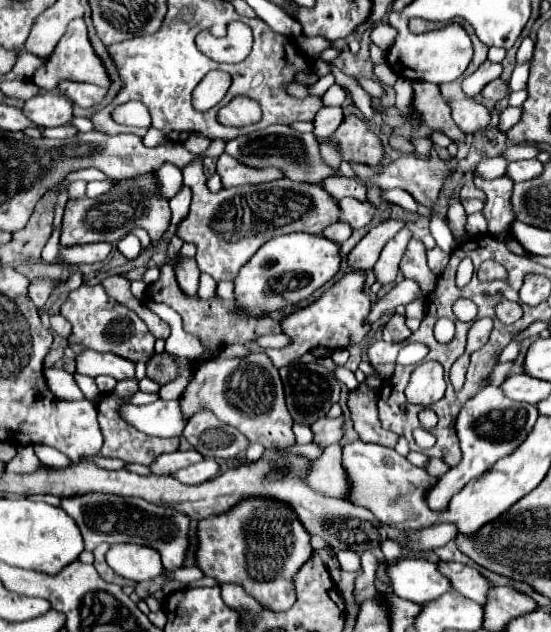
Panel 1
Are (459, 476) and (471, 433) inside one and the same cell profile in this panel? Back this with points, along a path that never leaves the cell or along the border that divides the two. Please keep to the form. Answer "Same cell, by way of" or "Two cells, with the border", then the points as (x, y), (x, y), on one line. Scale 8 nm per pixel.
Same cell, by way of (464, 468), (466, 449)

